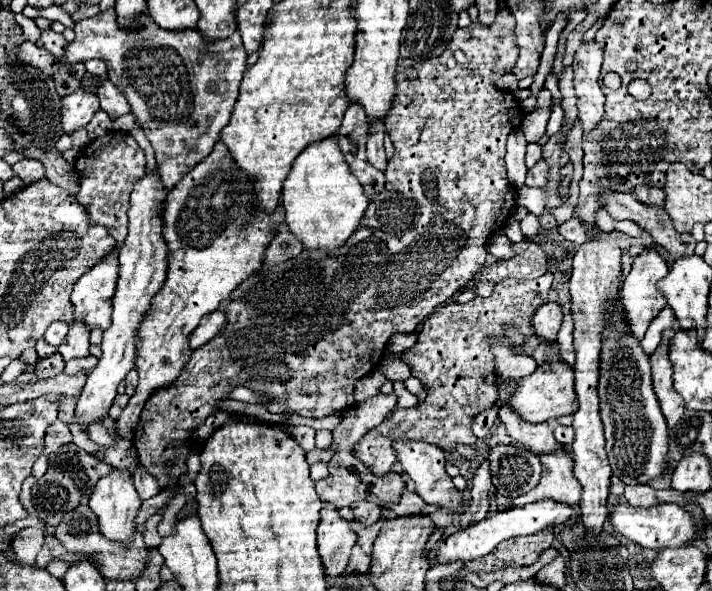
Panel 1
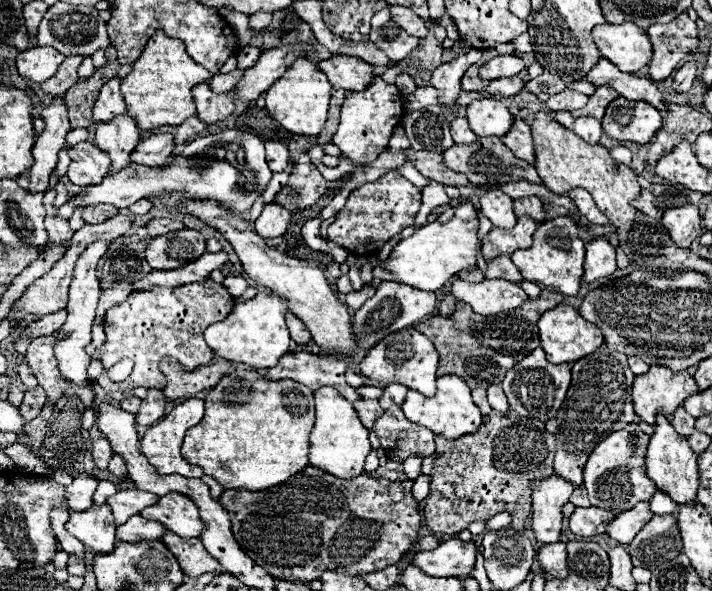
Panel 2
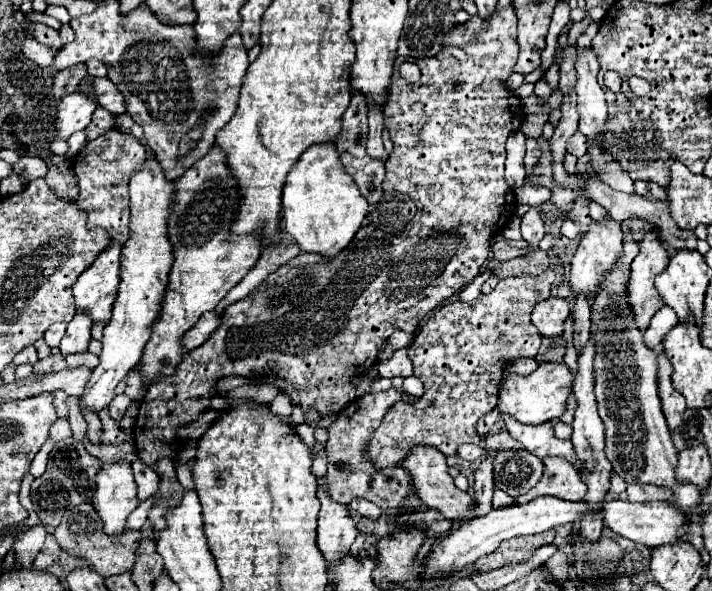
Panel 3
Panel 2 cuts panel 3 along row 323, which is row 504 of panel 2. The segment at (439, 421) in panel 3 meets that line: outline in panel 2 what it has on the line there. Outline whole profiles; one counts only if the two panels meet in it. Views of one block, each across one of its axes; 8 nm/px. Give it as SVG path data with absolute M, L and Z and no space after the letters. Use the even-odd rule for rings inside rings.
M492 412L484 416L482 426L474 434L466 434L458 440L446 440L444 436L436 436L436 464L430 472L430 494L424 500L424 524L432 530L432 534L458 534L468 528L476 520L488 520L500 512L512 514L512 528L518 532L528 532L528 516L532 510L532 490L530 480L542 478L554 472L554 452L556 452L556 436L544 428L544 422L534 418L522 418L516 414L498 414Z

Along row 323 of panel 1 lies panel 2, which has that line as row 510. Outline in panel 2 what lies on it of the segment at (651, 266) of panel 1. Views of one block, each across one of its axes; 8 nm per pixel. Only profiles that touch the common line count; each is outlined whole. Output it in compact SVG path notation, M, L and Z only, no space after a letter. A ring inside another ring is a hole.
M642 500L638 502L632 510L618 514L610 524L608 524L608 534L620 544L630 544L634 536L644 528L644 524L652 518L654 514L650 512L650 502Z

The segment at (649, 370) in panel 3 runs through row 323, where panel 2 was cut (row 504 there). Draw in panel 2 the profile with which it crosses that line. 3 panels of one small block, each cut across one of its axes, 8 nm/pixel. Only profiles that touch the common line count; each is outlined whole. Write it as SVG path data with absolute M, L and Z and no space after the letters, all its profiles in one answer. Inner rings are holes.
M636 422L628 424L622 430L612 432L606 436L598 446L592 450L586 466L584 466L584 488L588 490L588 498L594 506L606 508L614 514L626 512L634 508L640 500L650 500L658 490L656 484L646 476L646 448L650 436L646 436Z

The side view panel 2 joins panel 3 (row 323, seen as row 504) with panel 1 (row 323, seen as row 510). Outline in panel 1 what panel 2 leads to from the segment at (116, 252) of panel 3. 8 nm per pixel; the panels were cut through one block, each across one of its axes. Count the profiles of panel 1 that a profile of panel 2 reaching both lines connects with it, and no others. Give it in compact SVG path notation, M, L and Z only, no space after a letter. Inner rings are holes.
M108 254L98 262L90 272L74 284L72 304L74 318L72 322L82 322L90 330L106 330L112 316L112 296L116 292L118 280L118 254Z

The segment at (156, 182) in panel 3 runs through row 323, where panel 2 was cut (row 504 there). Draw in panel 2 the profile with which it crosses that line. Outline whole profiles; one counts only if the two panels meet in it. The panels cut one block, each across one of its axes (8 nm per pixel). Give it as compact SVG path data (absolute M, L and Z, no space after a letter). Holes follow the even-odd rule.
M136 488L120 490L106 500L106 504L110 504L110 508L112 508L116 524L124 524L130 516L140 514L144 508L148 508L156 502L158 502L156 494L142 492L142 490L136 490Z

